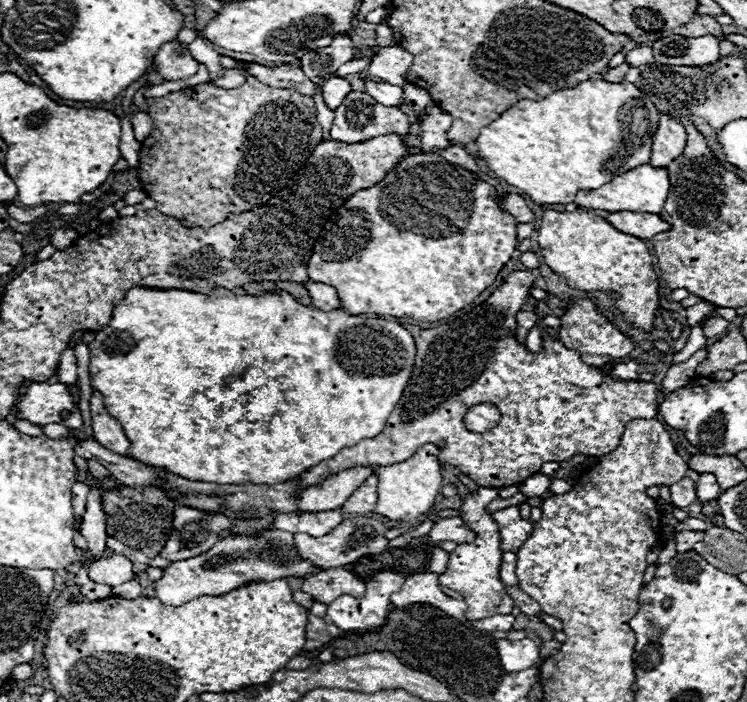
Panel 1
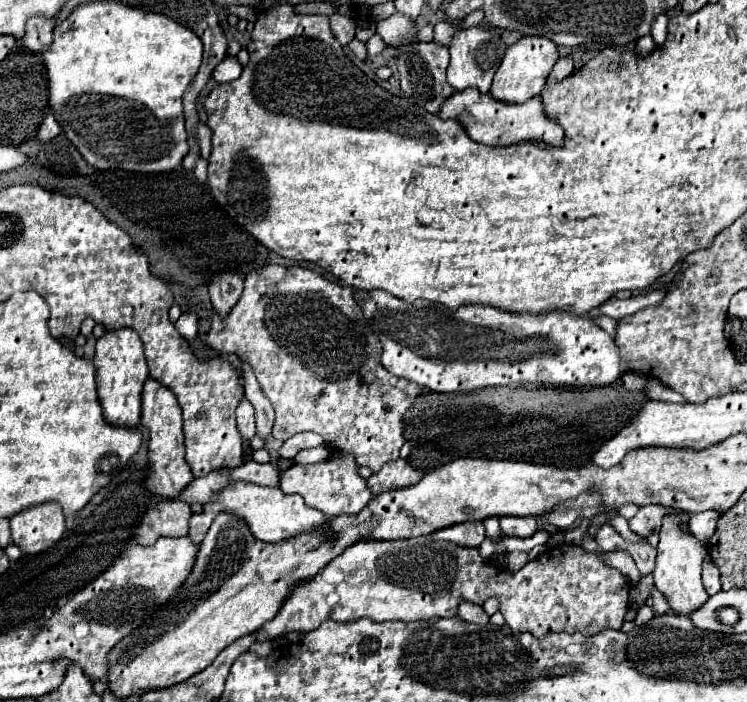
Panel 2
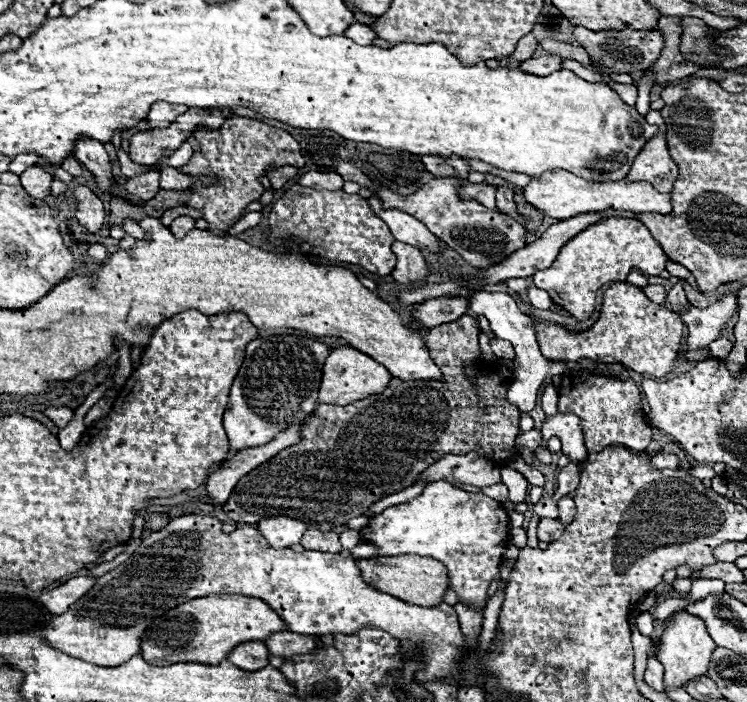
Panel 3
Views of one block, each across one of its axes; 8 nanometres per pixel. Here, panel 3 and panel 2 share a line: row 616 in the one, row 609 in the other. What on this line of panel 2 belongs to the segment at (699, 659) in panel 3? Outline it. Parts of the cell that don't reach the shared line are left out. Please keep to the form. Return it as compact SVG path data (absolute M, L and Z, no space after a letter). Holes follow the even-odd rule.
M676 514L664 518L664 526L660 530L660 542L658 542L656 568L652 576L654 576L654 586L668 600L670 608L676 614L690 614L696 612L710 598L702 584L702 560L706 556L706 546L698 542L694 534L682 532L682 528L678 526L678 518L680 516Z

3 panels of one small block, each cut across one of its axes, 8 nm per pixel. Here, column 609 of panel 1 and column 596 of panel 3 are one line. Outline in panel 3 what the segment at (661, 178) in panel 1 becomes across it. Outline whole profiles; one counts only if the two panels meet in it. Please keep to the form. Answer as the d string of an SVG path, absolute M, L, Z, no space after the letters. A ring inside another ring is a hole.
M554 170L538 178L532 178L532 182L524 188L524 196L526 196L526 202L530 202L544 214L558 218L558 220L566 220L584 212L602 212L608 208L628 210L628 212L658 212L658 214L672 212L670 194L656 192L650 182L628 182L628 180L588 182L566 170Z

